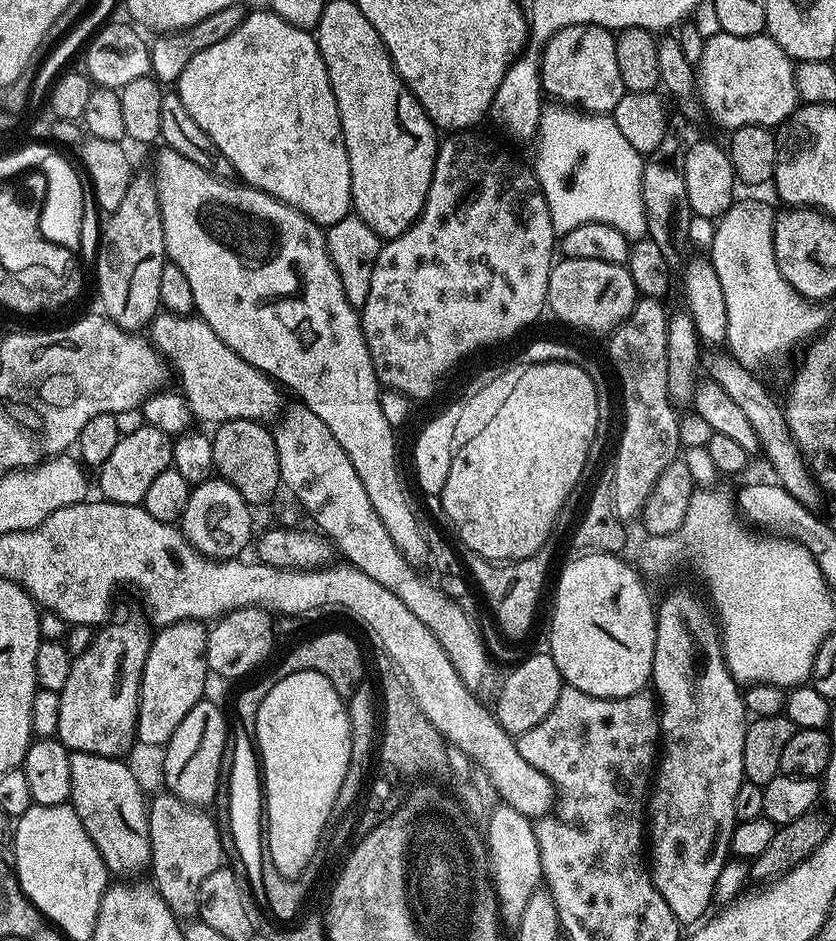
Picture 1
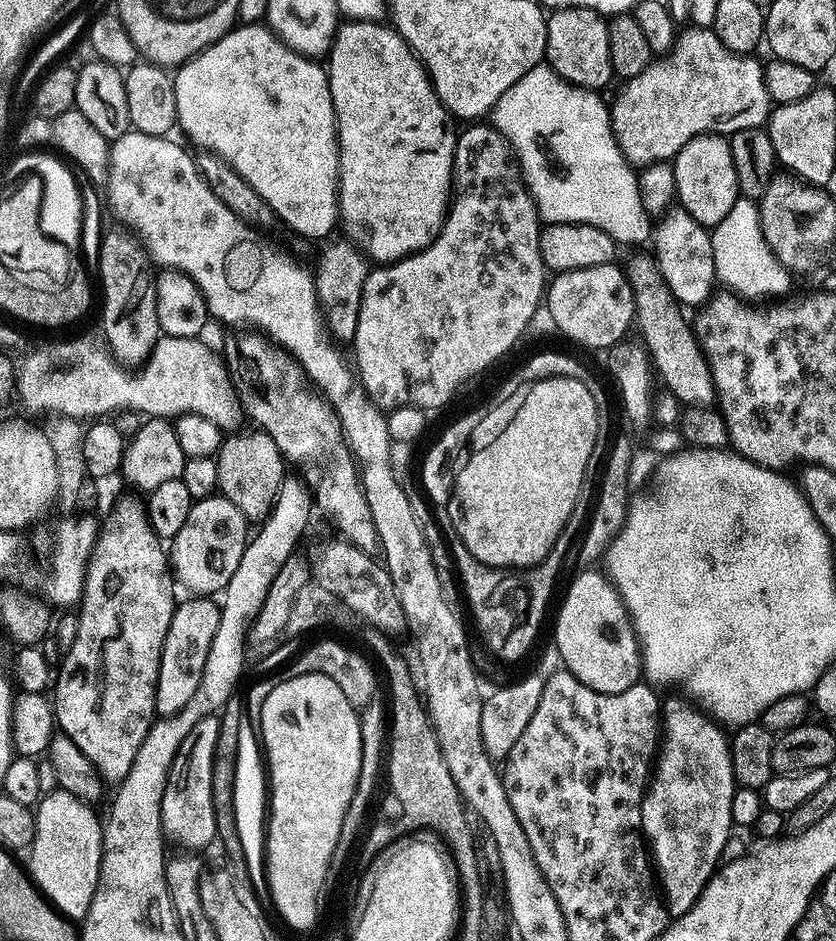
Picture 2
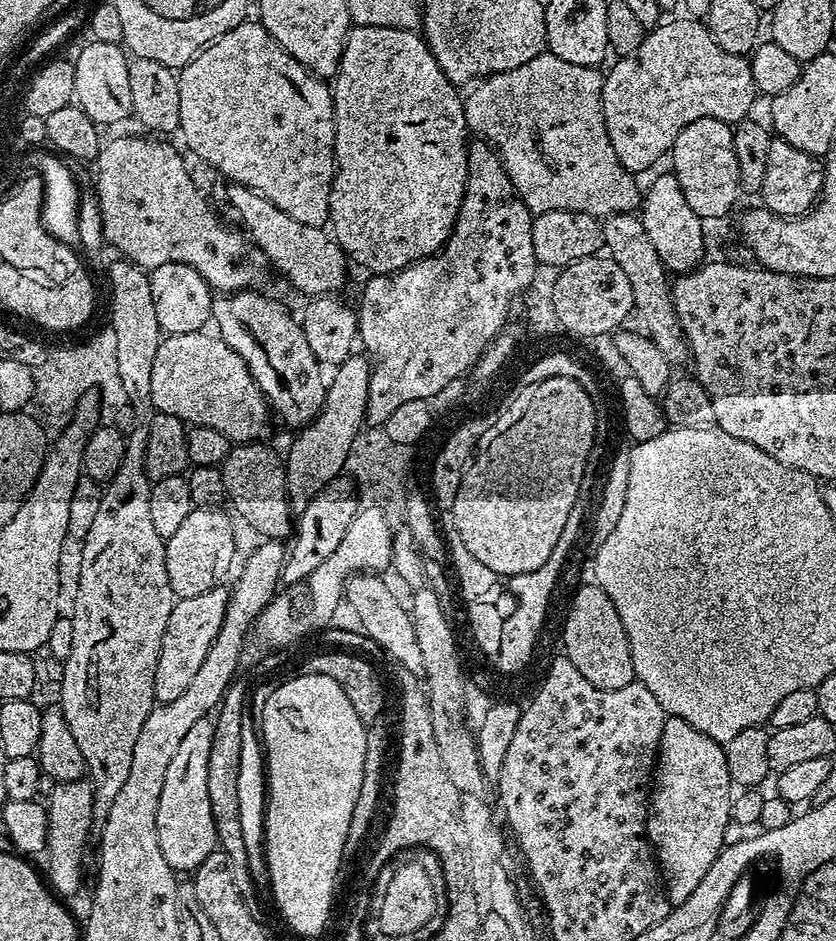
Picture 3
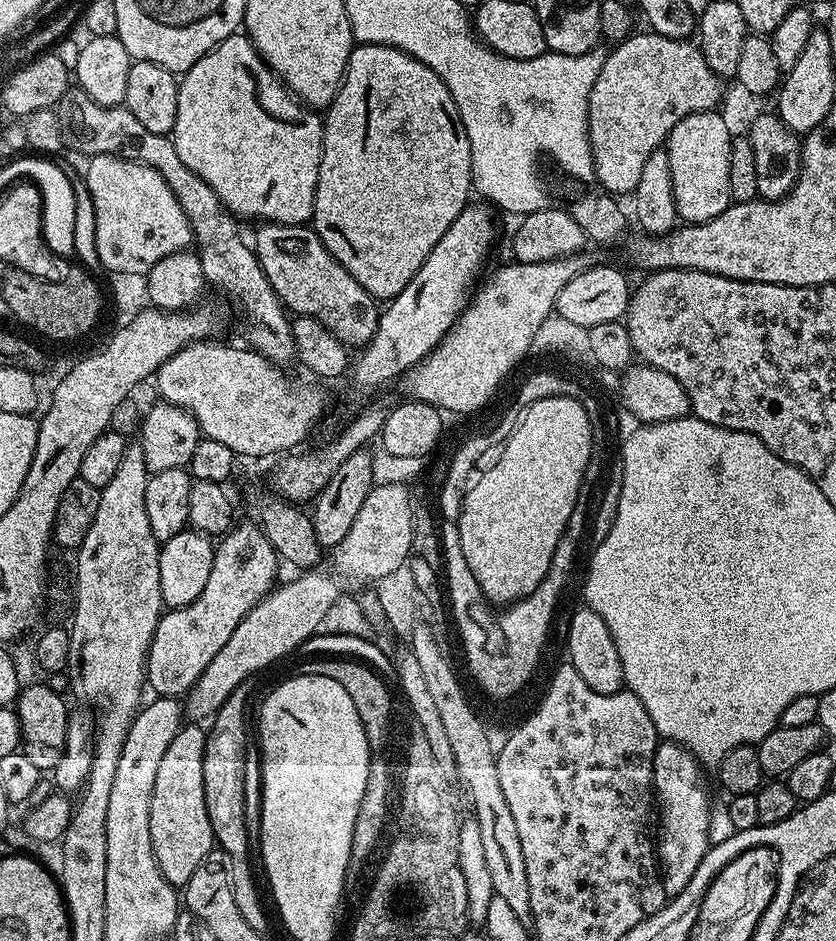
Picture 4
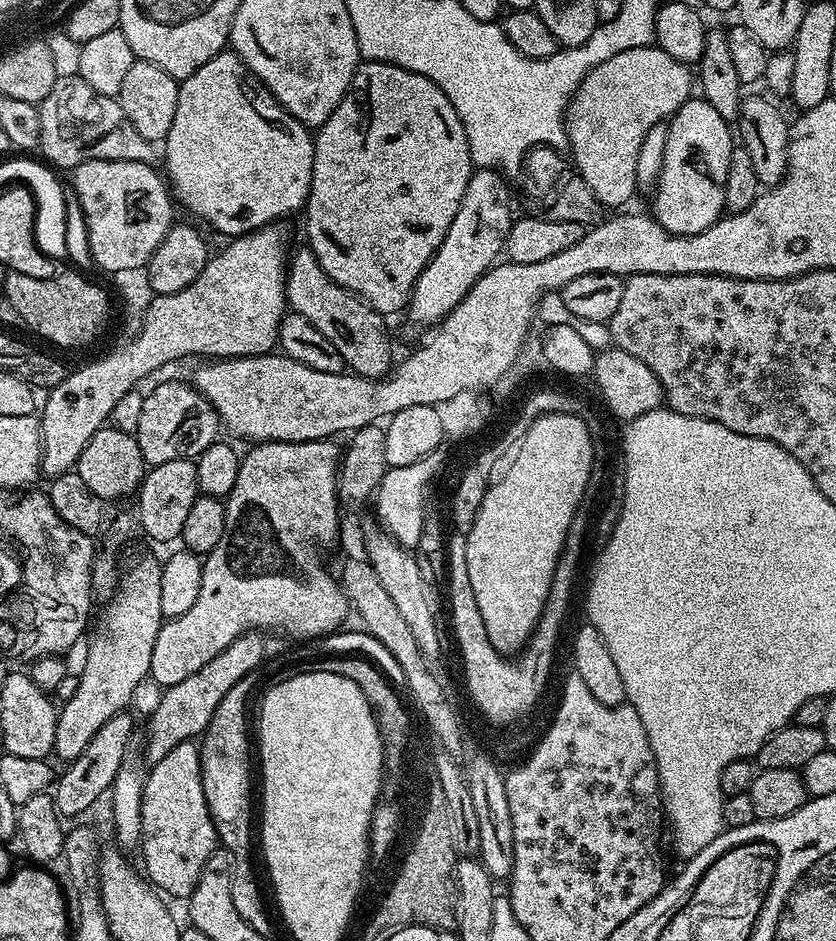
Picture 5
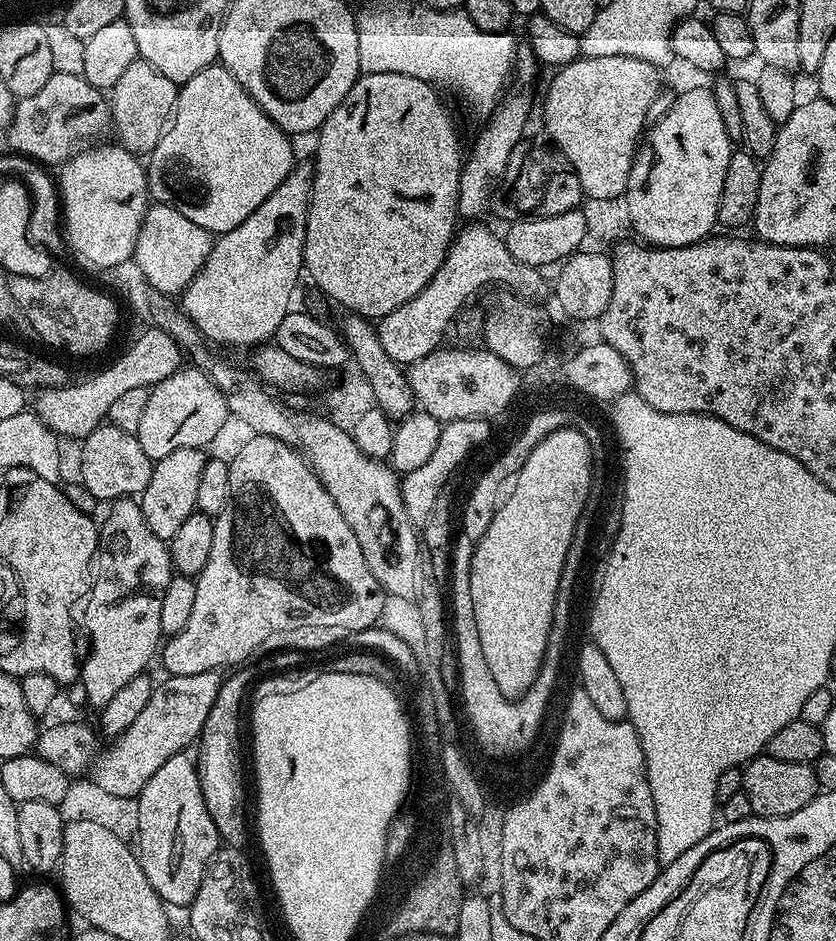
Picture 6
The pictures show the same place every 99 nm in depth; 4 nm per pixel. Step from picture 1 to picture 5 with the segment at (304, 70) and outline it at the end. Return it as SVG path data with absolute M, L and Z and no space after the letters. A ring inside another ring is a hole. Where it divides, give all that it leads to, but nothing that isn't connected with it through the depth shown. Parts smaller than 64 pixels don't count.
M231 50L220 52L210 62L198 66L194 74L190 74L180 84L178 94L178 110L174 110L174 122L168 131L168 137L162 142L162 160L167 183L174 193L175 199L180 200L196 216L201 216L216 232L221 232L224 238L247 236L255 228L264 228L265 225L283 221L283 216L296 212L305 207L308 202L308 191L312 185L312 167L314 166L314 136L308 125L303 124L298 118L290 115L280 103L273 98L270 90L261 80L253 76L251 70L244 65L242 58Z

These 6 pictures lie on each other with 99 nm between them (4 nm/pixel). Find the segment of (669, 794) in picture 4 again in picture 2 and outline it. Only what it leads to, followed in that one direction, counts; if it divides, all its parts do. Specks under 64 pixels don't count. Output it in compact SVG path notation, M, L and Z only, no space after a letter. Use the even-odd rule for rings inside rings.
M663 701L662 739L658 744L654 771L642 802L642 831L658 873L662 899L672 918L686 914L698 902L710 878L718 870L720 855L725 855L727 842L734 832L730 818L730 798L734 798L738 785L732 769L730 736L723 731L725 729L707 711L699 712L690 701Z

